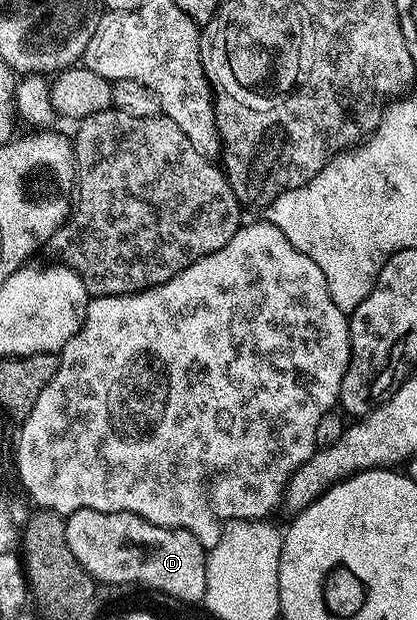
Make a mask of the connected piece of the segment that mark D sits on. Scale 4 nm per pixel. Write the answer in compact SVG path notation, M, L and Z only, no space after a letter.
M79 510L64 518L66 528L66 544L70 544L70 552L74 552L74 560L86 568L97 583L111 582L117 584L121 579L138 578L140 586L143 581L152 585L163 586L183 598L198 598L204 588L203 563L208 559L202 543L190 532L171 530L158 524L150 524L150 520L142 520L142 516L130 512L98 512L97 510Z

